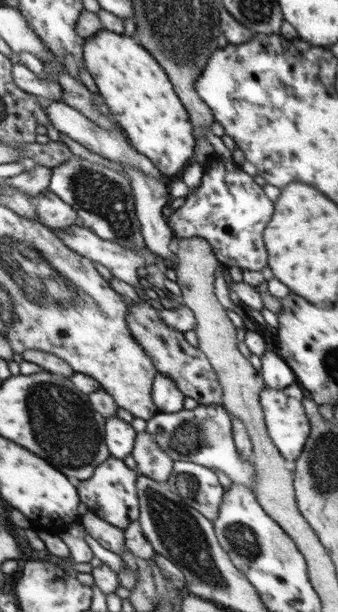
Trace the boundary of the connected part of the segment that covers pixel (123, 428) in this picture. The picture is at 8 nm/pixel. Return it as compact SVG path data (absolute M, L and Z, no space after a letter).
M114 415L105 421L105 442L110 455L124 459L130 455L135 444L137 433L130 423Z

